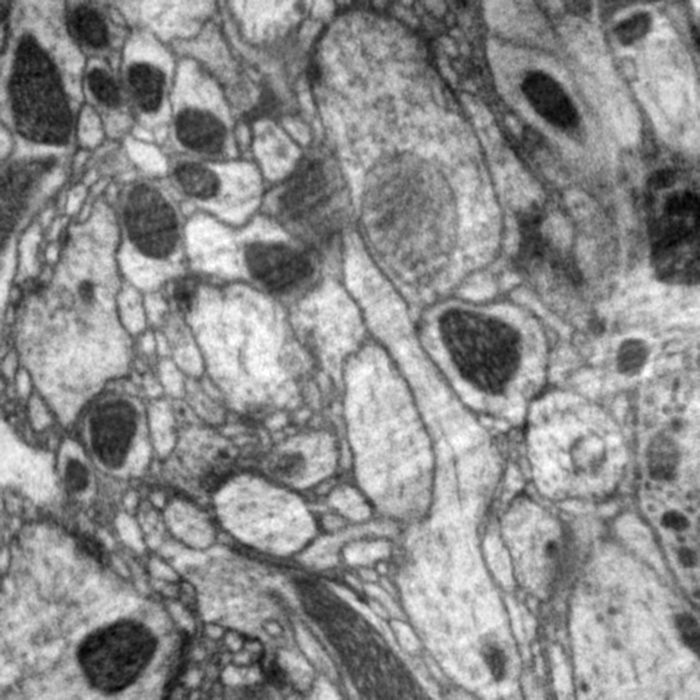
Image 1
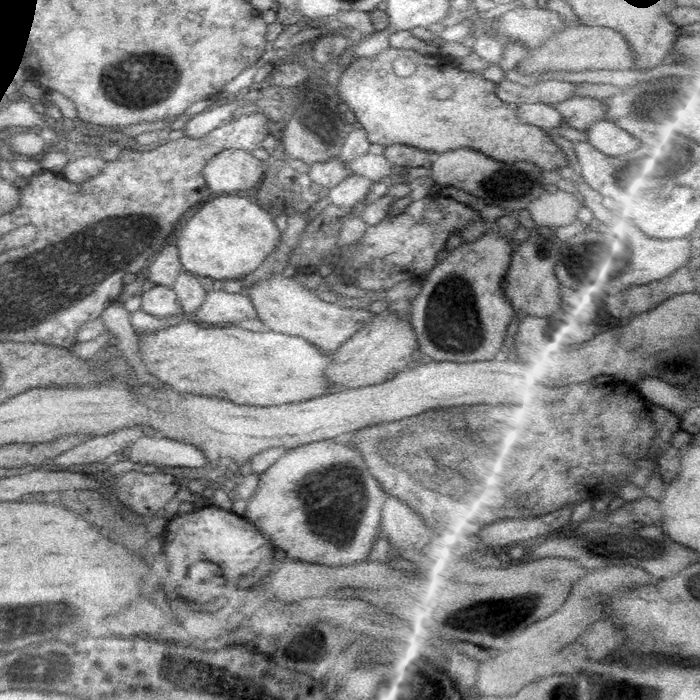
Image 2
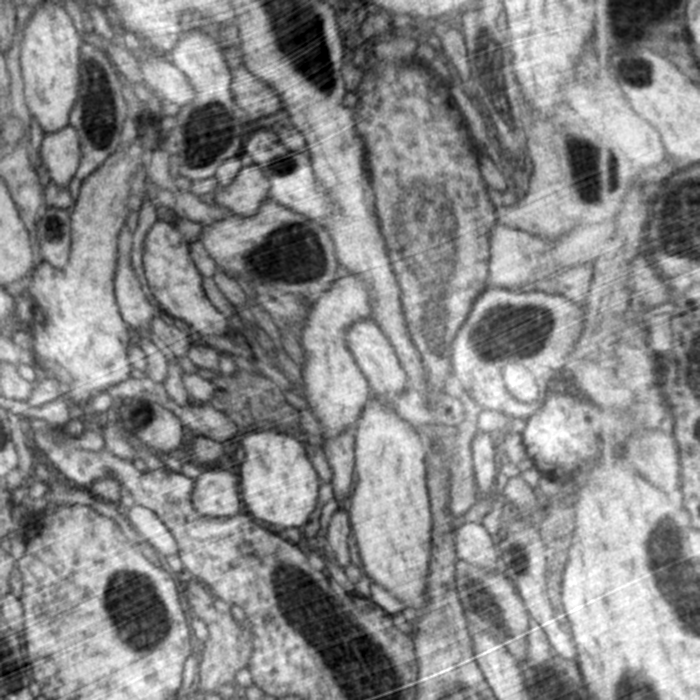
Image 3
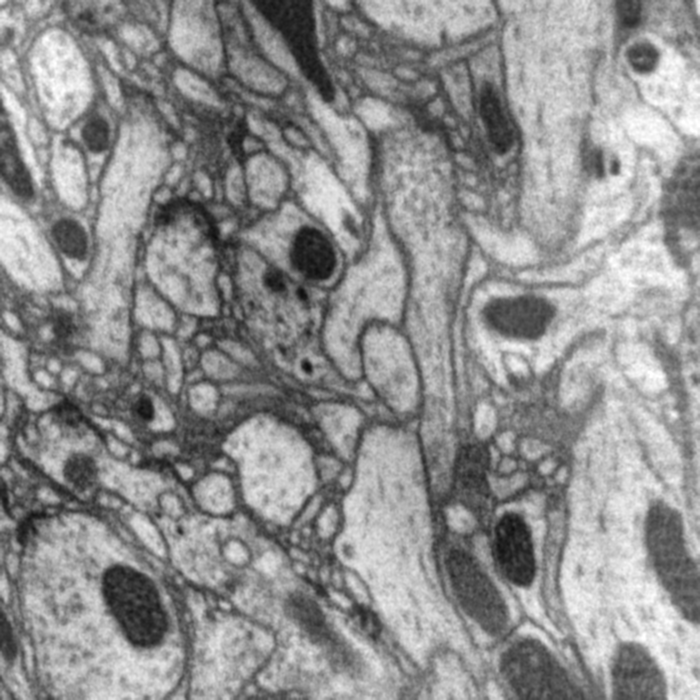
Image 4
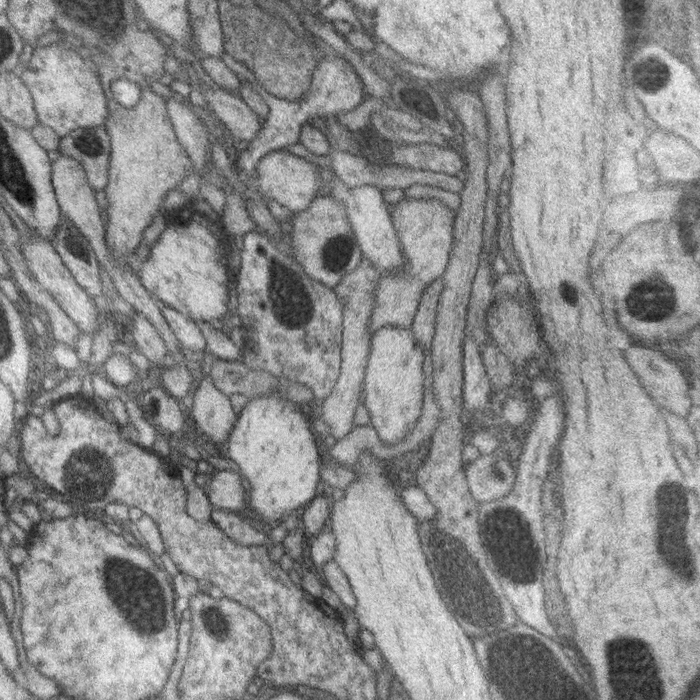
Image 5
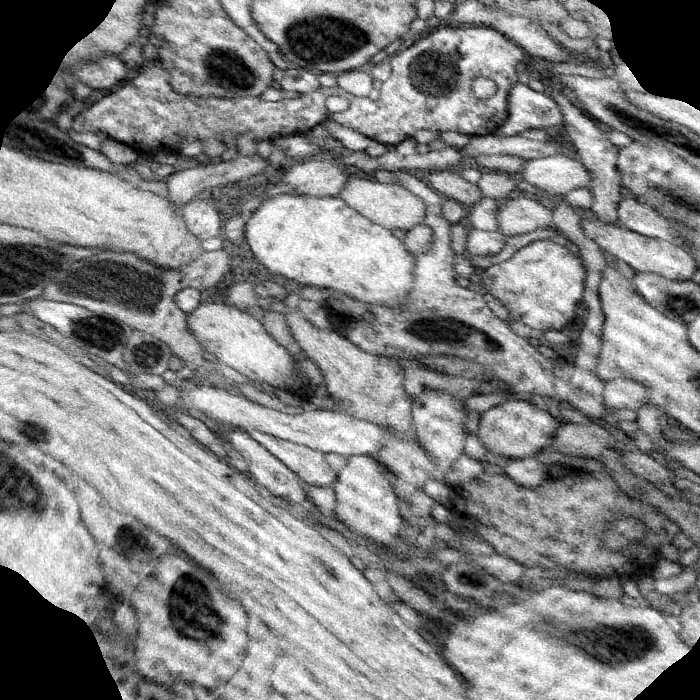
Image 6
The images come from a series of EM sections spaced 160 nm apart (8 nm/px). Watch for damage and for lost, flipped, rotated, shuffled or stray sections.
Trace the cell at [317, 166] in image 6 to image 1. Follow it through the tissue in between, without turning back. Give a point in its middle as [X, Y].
[191, 526]

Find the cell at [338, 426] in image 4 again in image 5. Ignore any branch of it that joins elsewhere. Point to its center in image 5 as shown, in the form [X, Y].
[338, 408]

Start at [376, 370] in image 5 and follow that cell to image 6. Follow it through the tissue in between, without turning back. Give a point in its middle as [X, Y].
[234, 338]

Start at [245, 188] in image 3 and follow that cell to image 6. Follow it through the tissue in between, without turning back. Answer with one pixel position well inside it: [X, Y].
[511, 428]

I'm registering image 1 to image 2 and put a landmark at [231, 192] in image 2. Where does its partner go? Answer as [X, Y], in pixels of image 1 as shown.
[214, 511]

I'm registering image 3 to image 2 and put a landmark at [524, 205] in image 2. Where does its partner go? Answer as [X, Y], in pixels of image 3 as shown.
[145, 217]

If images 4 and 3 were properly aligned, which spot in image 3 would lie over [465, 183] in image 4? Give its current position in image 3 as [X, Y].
[472, 185]

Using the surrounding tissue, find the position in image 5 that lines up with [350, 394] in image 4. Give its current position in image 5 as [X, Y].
[342, 396]

